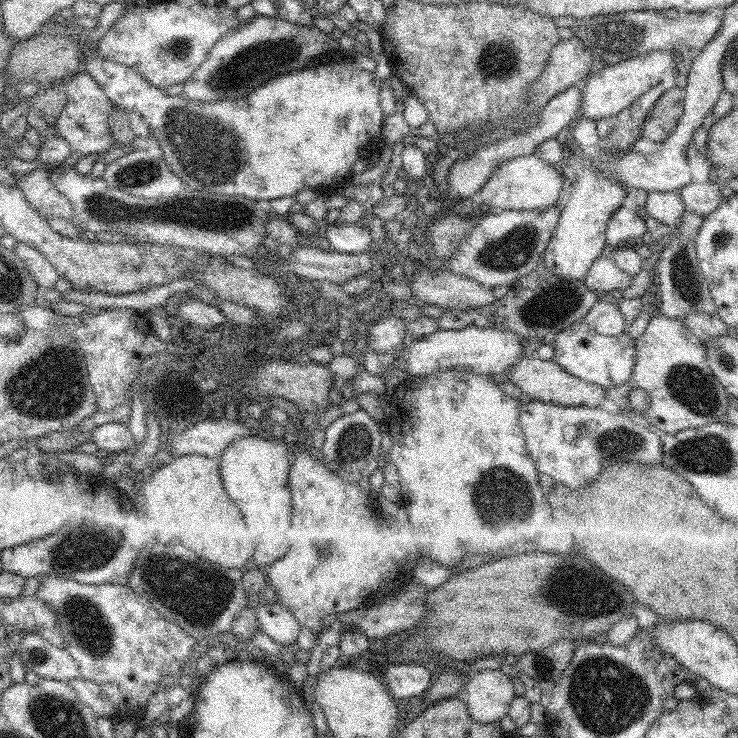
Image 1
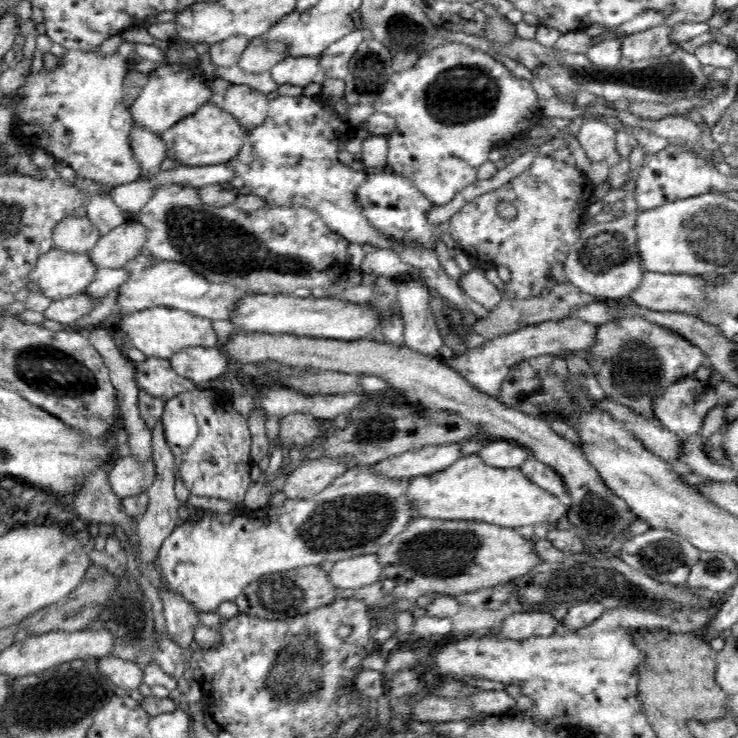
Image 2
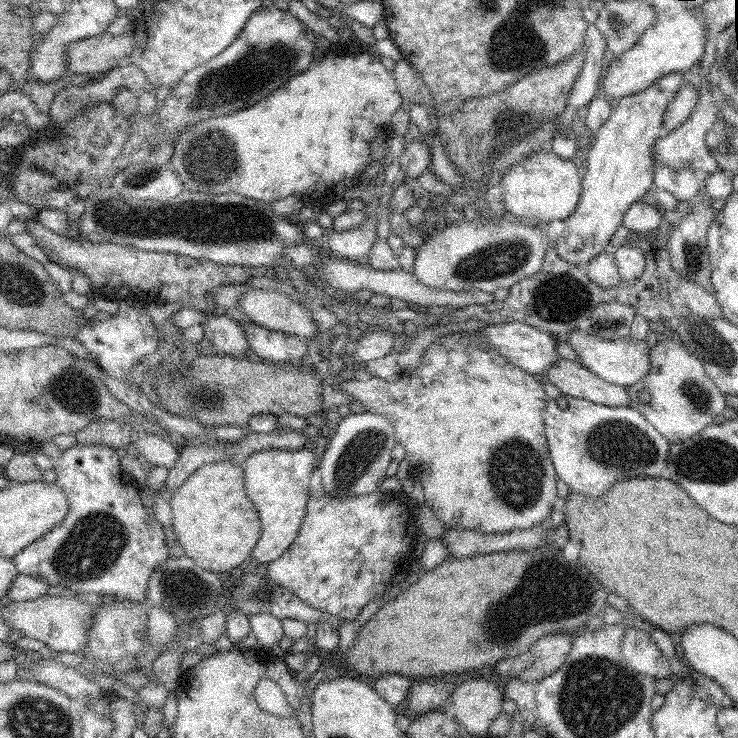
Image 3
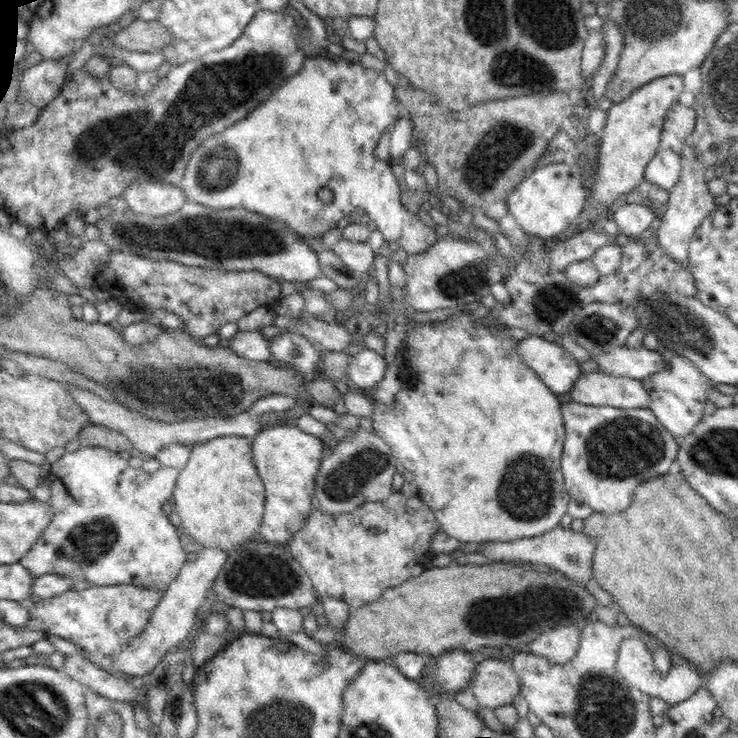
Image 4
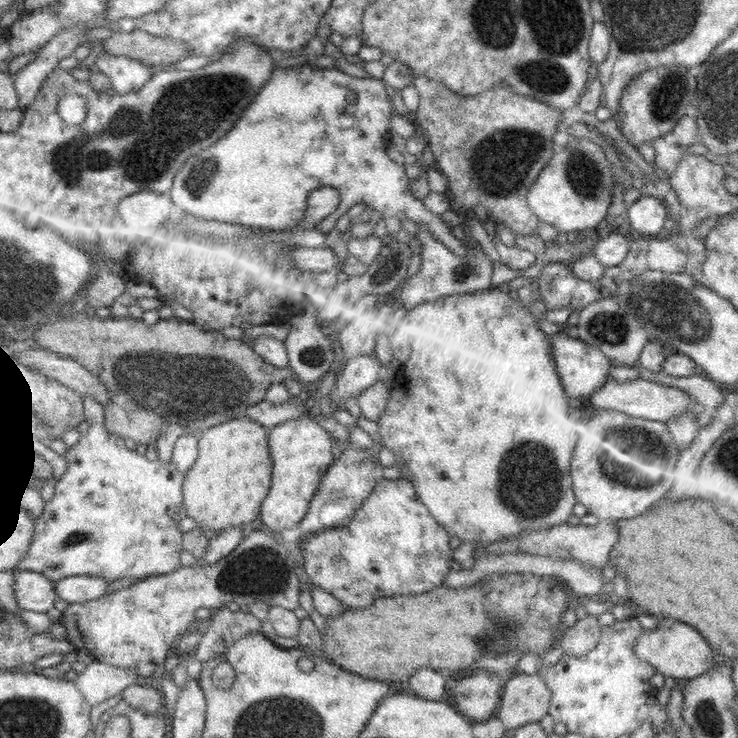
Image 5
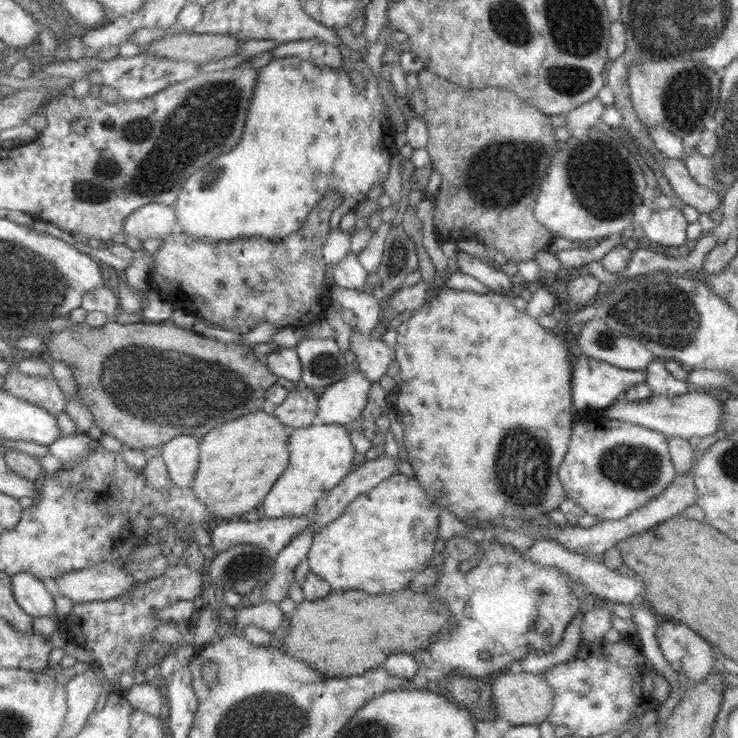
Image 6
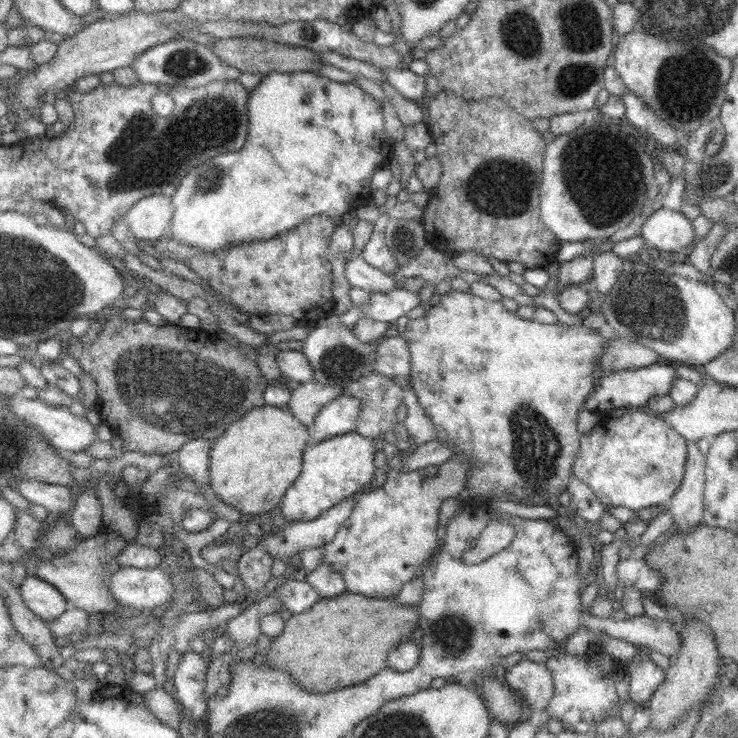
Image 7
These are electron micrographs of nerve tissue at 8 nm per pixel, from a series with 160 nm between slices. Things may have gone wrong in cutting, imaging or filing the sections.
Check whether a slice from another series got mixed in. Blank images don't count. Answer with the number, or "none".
2

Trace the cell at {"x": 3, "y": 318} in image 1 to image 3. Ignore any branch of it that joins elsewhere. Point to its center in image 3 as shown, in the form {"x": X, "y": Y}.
{"x": 8, "y": 340}

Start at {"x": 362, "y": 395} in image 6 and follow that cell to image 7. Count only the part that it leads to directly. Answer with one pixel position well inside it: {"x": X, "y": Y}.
{"x": 340, "y": 417}

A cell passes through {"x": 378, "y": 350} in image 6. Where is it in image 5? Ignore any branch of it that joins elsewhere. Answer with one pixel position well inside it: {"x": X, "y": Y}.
{"x": 358, "y": 335}

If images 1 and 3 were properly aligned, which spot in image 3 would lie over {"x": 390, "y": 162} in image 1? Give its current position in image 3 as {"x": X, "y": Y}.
{"x": 393, "y": 159}

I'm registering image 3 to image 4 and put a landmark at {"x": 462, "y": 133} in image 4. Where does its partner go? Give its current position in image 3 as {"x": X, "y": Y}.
{"x": 471, "y": 117}

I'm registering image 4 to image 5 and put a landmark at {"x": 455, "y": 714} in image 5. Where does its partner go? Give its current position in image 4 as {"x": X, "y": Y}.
{"x": 436, "y": 687}

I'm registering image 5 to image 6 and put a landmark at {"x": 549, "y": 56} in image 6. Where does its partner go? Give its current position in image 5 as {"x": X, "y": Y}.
{"x": 540, "y": 56}

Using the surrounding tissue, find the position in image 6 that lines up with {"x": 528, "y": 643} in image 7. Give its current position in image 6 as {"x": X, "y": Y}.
{"x": 529, "y": 651}

